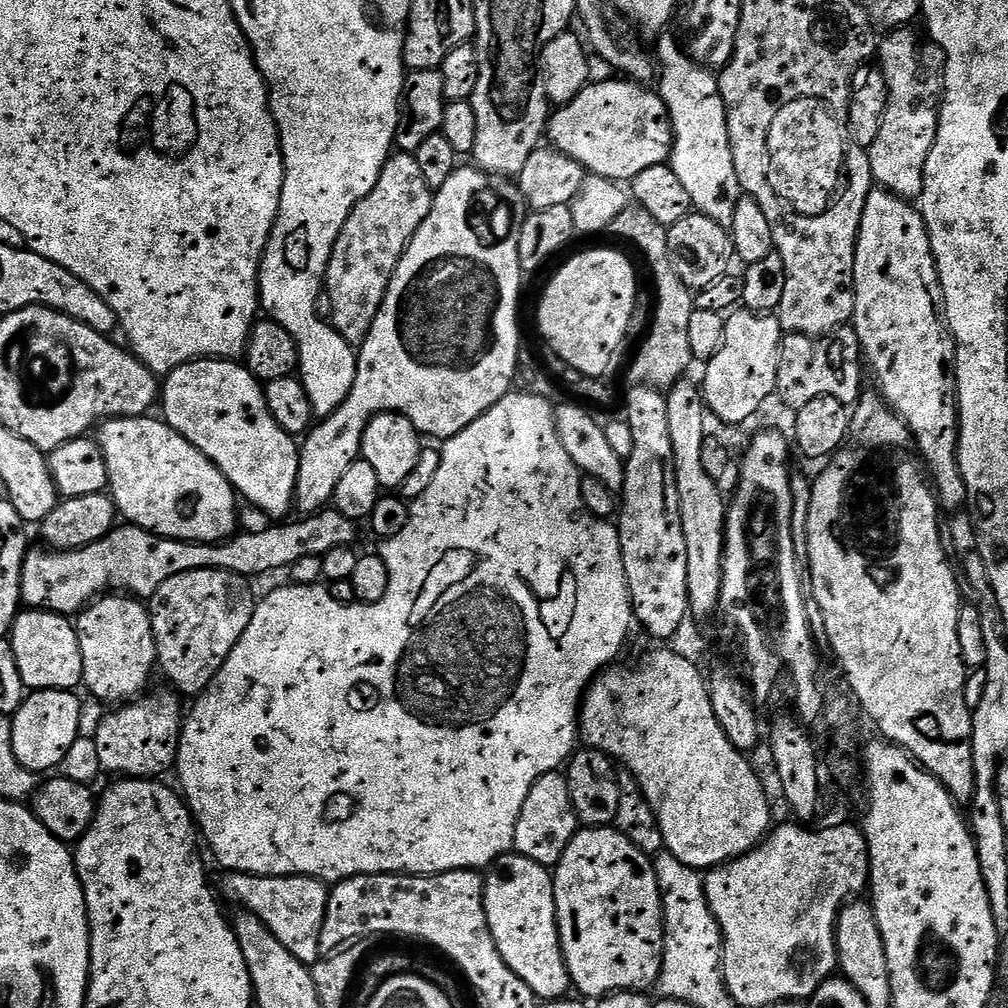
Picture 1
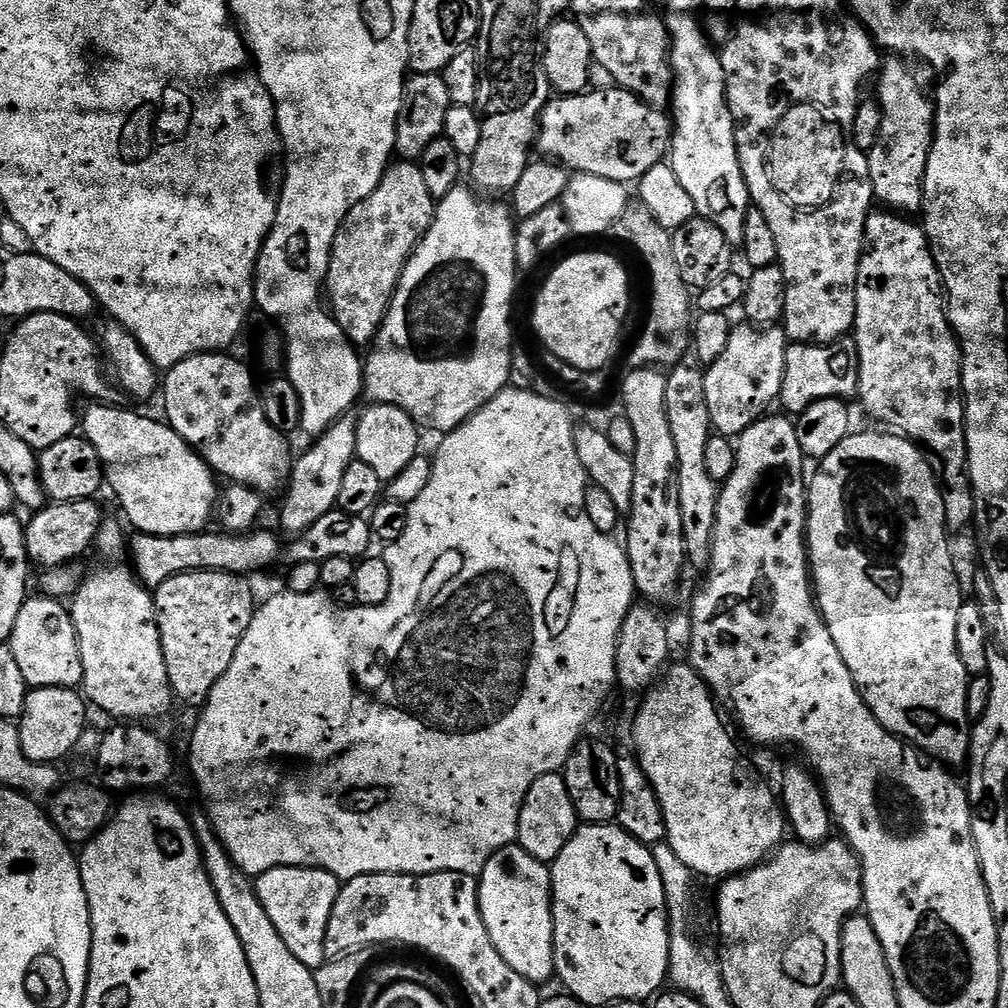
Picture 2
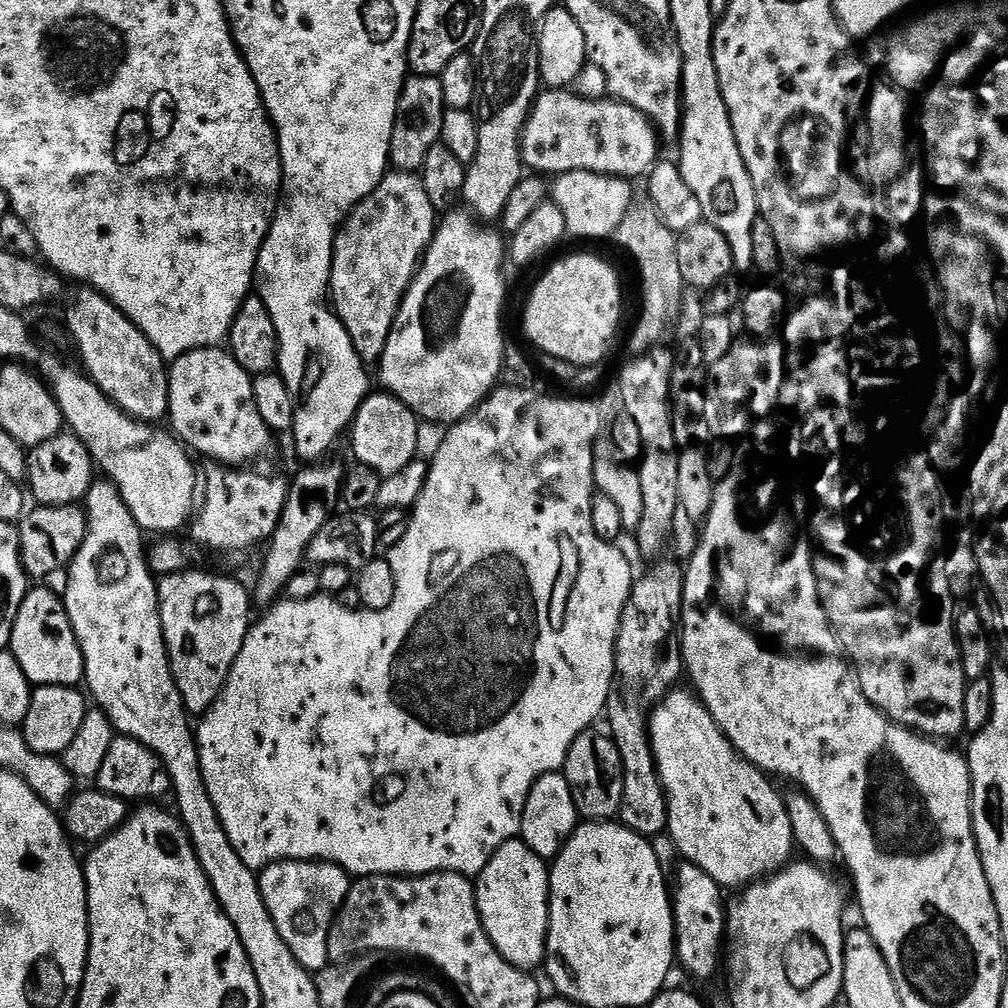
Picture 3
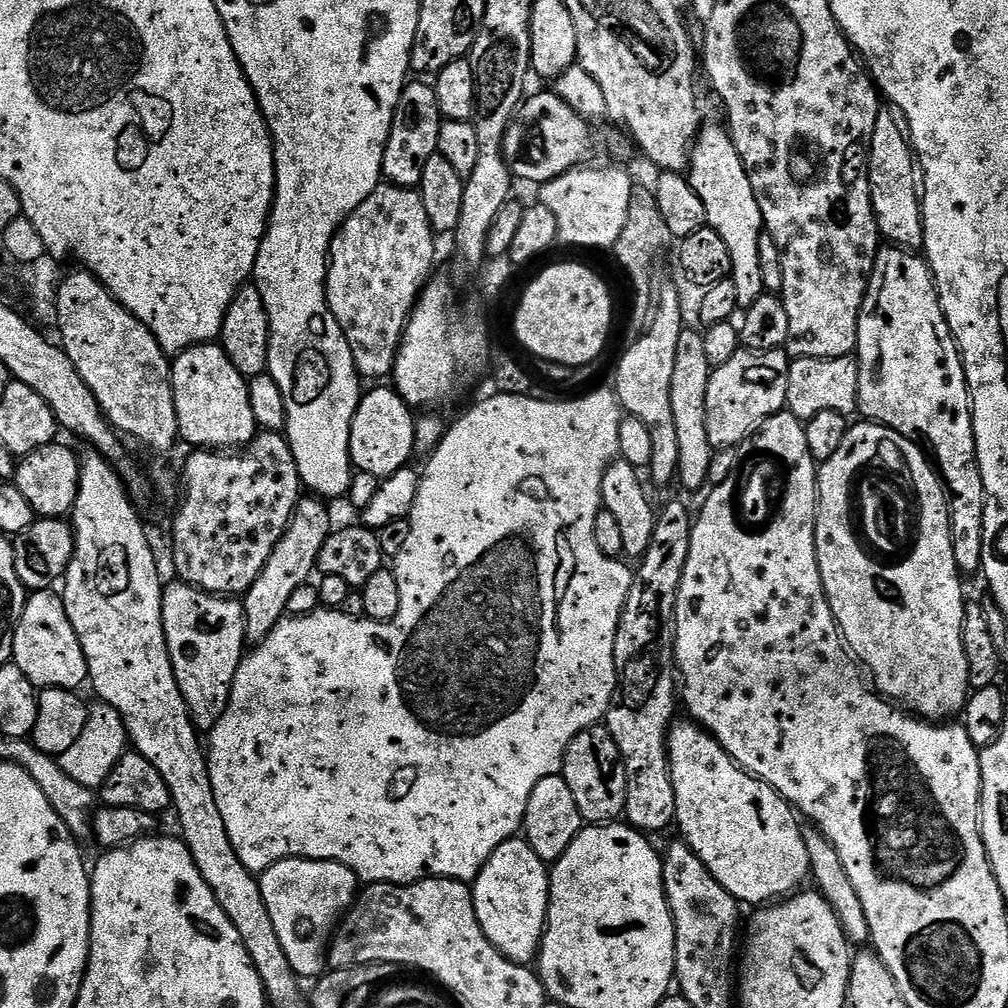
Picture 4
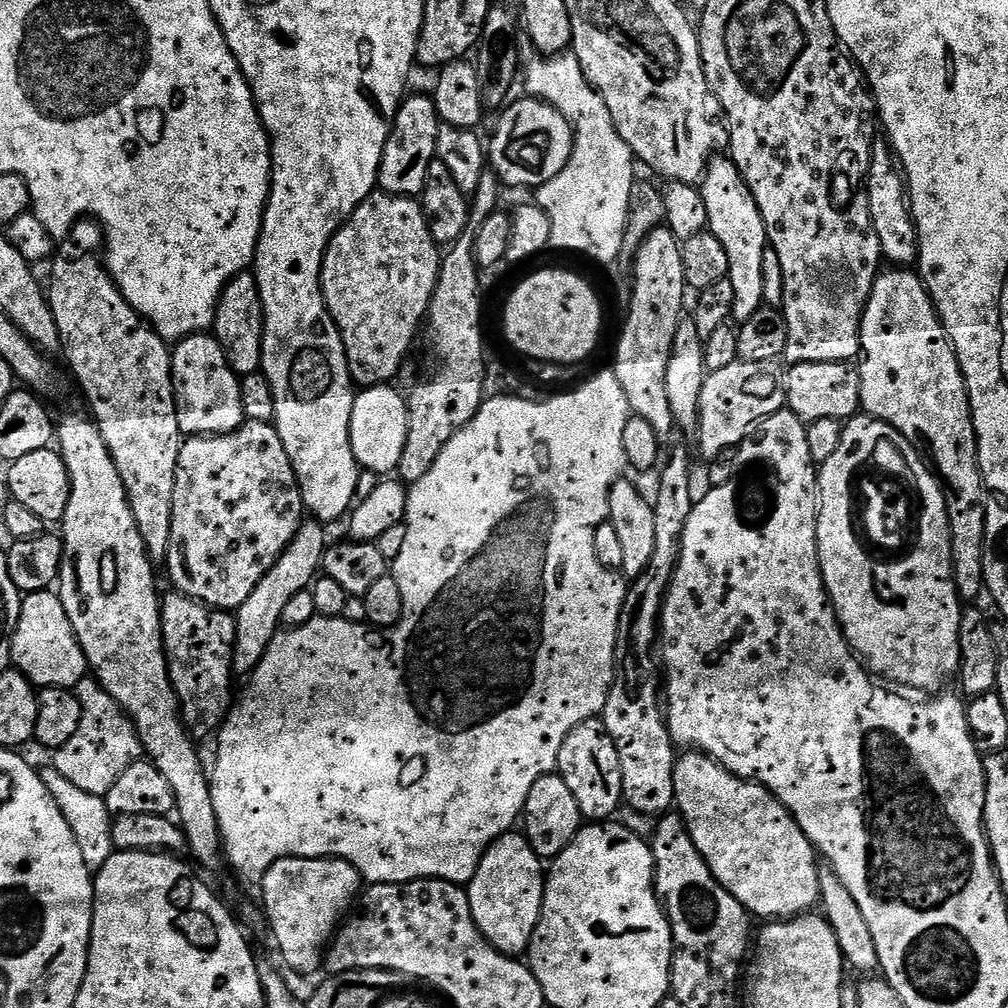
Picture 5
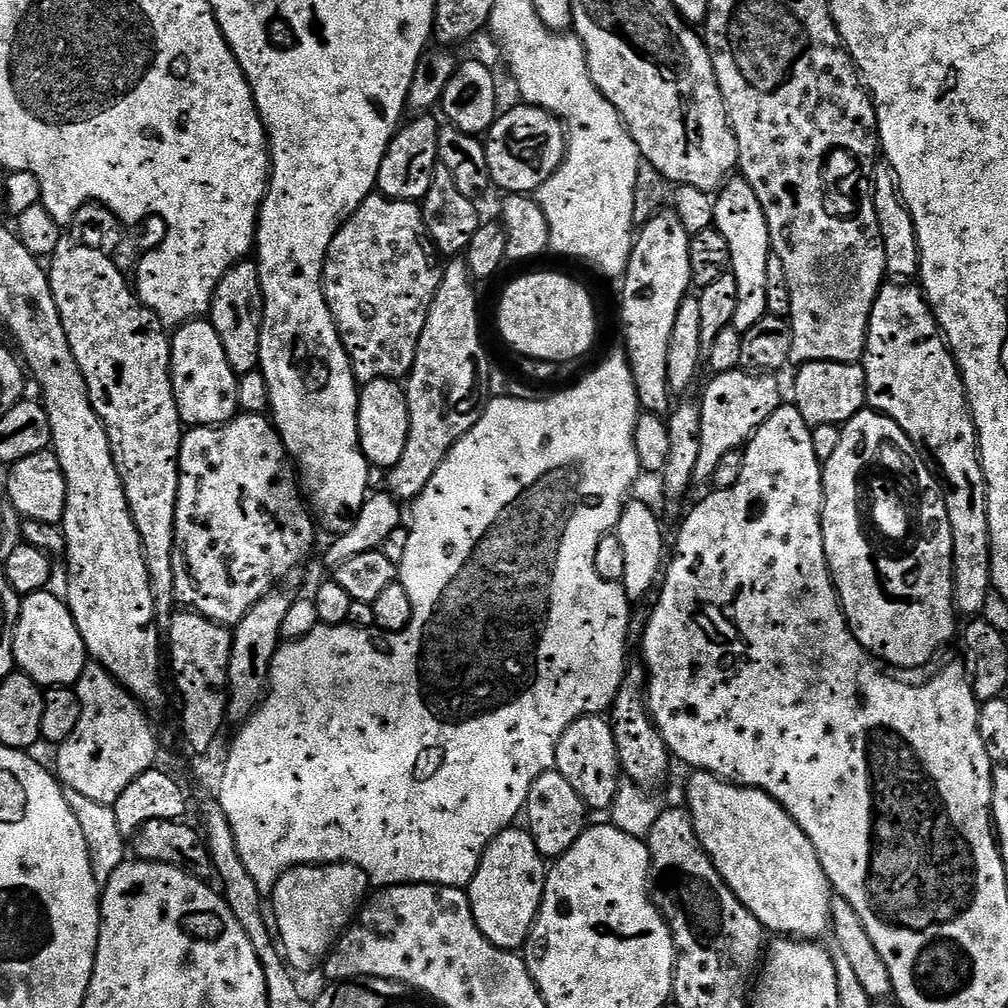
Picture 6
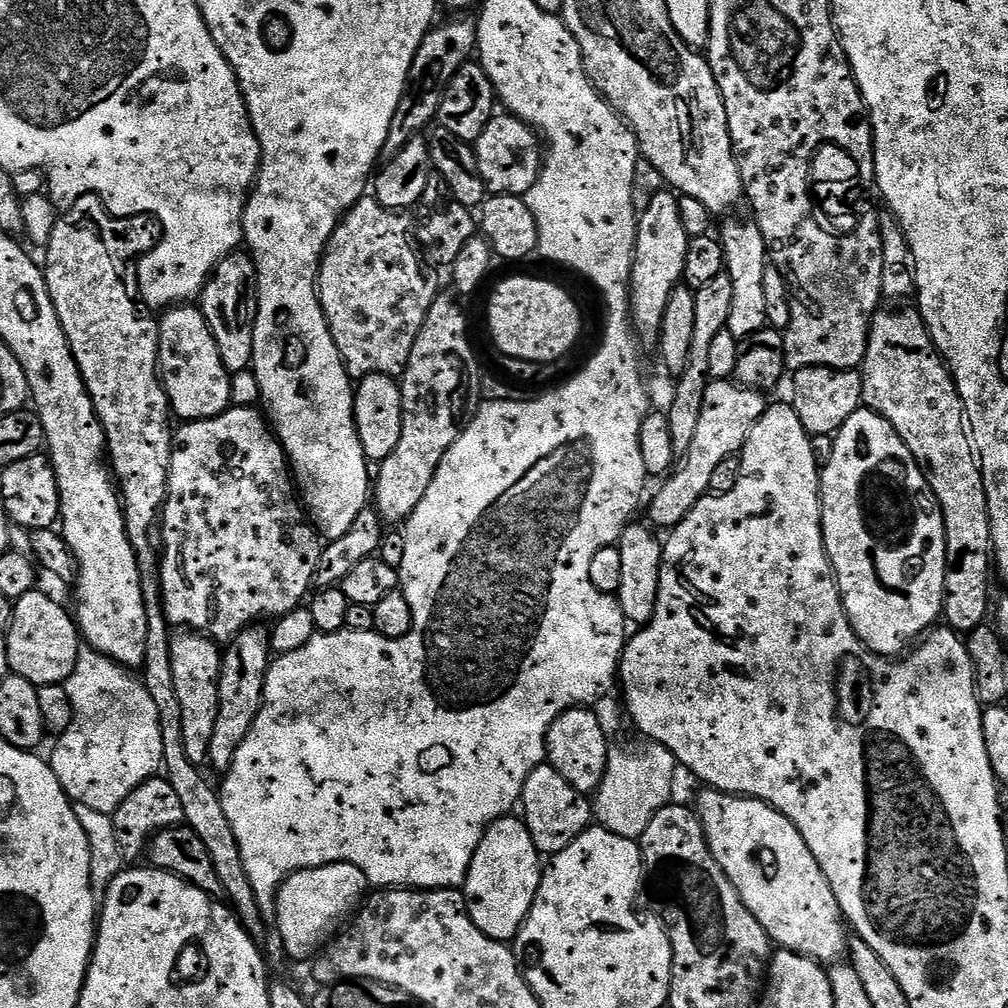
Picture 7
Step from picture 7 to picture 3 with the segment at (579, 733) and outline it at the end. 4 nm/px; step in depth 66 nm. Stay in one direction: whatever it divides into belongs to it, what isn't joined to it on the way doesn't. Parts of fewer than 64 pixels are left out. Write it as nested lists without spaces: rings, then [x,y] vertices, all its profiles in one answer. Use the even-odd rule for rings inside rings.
[[[589,730],[574,738],[562,771],[566,782],[570,782],[577,813],[588,822],[612,822],[619,817],[622,806],[622,754],[618,754],[611,735],[596,731]]]

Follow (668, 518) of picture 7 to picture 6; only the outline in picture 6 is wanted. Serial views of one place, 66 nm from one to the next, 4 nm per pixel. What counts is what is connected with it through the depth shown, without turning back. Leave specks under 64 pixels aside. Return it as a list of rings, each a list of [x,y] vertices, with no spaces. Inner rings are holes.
[[[737,370],[722,372],[711,378],[713,380],[704,392],[704,400],[699,401],[702,434],[695,479],[704,482],[711,481],[714,466],[718,466],[722,457],[735,448],[743,449],[762,426],[762,422],[766,422],[766,418],[770,418],[770,414],[774,414],[774,410],[778,410],[782,403],[780,384],[775,375]]]

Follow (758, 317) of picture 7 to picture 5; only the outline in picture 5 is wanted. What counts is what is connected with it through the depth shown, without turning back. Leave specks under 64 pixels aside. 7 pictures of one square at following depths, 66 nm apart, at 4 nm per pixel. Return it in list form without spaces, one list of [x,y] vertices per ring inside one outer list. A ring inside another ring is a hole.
[[[731,158],[713,159],[699,189],[706,202],[707,231],[713,232],[718,242],[726,246],[726,258],[730,258],[728,279],[734,286],[732,320],[746,321],[750,314],[754,314],[754,310],[764,304],[762,258],[770,247],[764,219],[754,202],[754,194],[750,194],[742,174],[736,169],[736,163]]]

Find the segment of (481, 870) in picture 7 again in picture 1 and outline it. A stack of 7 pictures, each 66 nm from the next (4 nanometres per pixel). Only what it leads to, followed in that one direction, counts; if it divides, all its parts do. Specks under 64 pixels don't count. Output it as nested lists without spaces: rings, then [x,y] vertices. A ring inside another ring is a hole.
[[[519,854],[499,856],[487,873],[484,909],[498,946],[498,954],[534,990],[541,1001],[562,1000],[569,995],[572,979],[560,949],[560,931],[556,925],[553,873],[538,862]]]

